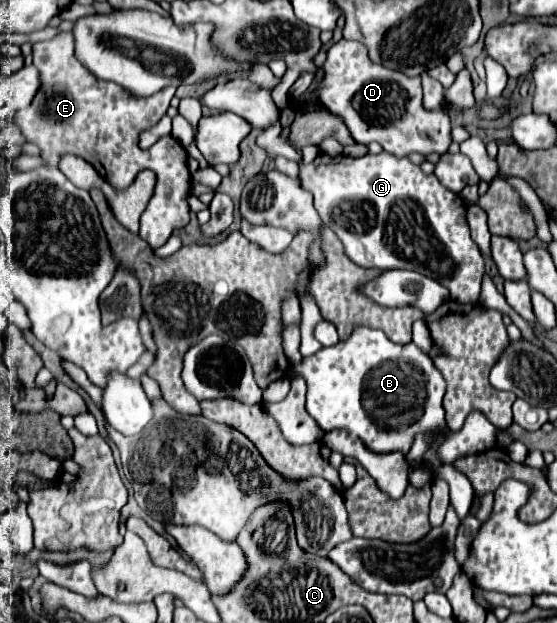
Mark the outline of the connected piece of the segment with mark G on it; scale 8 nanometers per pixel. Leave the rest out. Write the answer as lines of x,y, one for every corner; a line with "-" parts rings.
277,121
259,135
257,143
299,165
299,181
313,193
313,205
323,225
339,237
355,265
413,271
417,265
423,275
447,287
453,301
464,304
479,301
485,263
477,243
469,235
465,203
459,195
441,187
435,175
425,175
407,157
397,159
385,151
361,159
319,153
313,163
305,165
301,155
281,141
281,130

